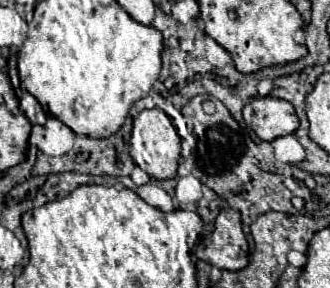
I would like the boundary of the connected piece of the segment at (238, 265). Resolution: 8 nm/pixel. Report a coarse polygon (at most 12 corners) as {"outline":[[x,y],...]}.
{"outline":[[237,210],[219,212],[195,256],[221,270],[249,264]]}

